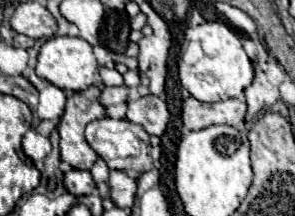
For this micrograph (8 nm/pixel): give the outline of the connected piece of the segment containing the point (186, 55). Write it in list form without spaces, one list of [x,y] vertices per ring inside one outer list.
[[[209,21],[205,25],[189,27],[181,45],[179,57],[179,81],[189,93],[205,103],[217,103],[231,97],[239,97],[253,81],[253,63],[249,61],[237,33],[221,23]]]

